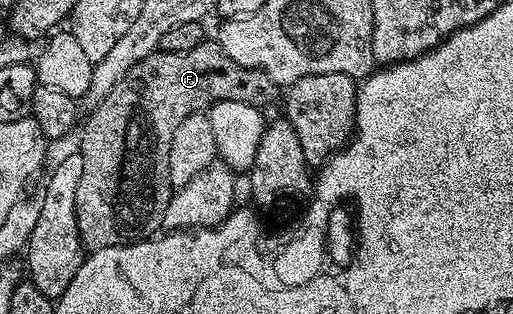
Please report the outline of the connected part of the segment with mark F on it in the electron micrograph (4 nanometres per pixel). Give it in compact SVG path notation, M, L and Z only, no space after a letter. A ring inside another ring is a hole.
M205 42L203 44L199 44L198 46L194 46L194 50L186 50L185 52L166 52L163 50L157 50L152 52L149 56L146 57L142 62L138 62L138 66L134 66L128 73L126 74L126 78L122 78L122 82L118 82L118 86L114 86L114 90L110 90L110 94L106 94L106 98L101 104L95 105L91 109L92 113L88 116L88 121L84 124L84 133L80 136L80 145L78 145L78 151L80 153L80 157L82 158L82 179L78 182L78 198L76 199L76 217L78 218L78 234L82 238L82 242L84 243L85 249L89 253L97 252L98 250L102 250L103 248L113 248L114 246L122 246L123 244L137 244L139 240L146 240L152 237L155 237L157 233L161 231L160 223L162 222L162 218L166 214L166 206L170 202L170 198L172 197L172 193L174 191L172 186L172 179L170 178L170 138L174 138L174 130L179 124L185 120L186 118L190 118L190 114L194 114L195 112L204 112L205 110L212 107L213 104L217 104L220 100L225 100L226 102L242 102L246 106L250 106L251 108L258 108L263 110L268 105L275 105L278 100L278 96L276 99L276 92L278 92L278 85L274 83L274 81L270 78L270 74L266 74L262 70L258 70L257 68L247 68L246 66L238 66L238 62L234 62L234 58L230 58L220 49L219 43L216 42Z

